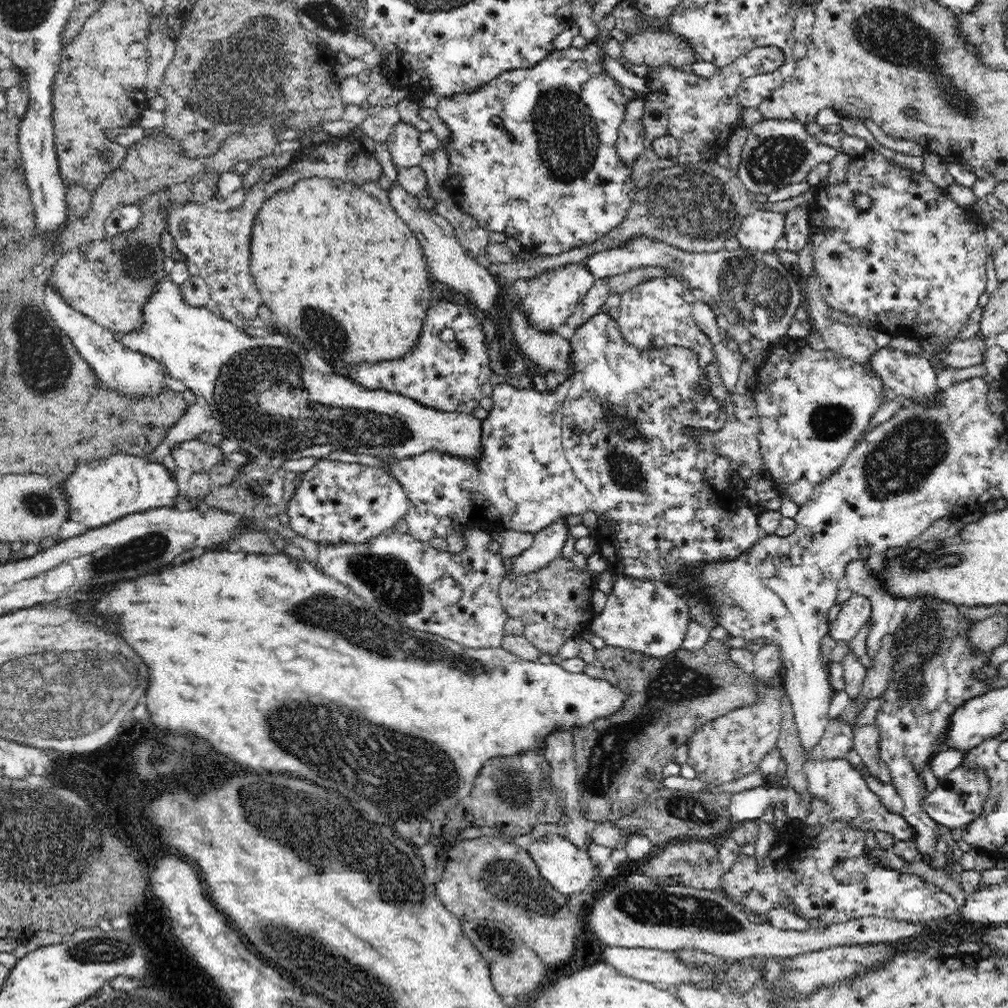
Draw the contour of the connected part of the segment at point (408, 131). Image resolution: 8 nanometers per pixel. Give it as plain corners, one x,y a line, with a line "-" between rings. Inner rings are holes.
401,121
386,140
390,160
397,171
408,171
421,164
423,150
419,146
419,134
416,128

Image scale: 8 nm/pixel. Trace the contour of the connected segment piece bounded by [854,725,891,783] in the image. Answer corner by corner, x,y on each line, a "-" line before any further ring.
872,726
854,727
855,750
863,761
865,771
874,773
878,777
890,782
888,767
882,757
878,729

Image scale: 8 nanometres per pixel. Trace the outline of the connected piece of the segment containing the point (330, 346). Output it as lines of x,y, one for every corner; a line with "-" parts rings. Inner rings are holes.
308,178
296,184
292,191
279,193
265,208
258,213
252,236
252,273
263,294
265,305
274,312
278,326
294,336
294,340
307,352
316,352
330,364
342,369
358,366
376,366
386,362
398,362
418,350
420,338
424,336
426,318
432,306
432,280
424,249
414,235
414,231
404,222
397,212
390,210
393,206
384,206
382,202
370,196
360,188
344,184
338,180

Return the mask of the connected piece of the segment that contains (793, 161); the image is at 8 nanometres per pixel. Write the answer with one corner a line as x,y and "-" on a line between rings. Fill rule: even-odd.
762,119
748,130
741,154
742,163
738,172
744,186
755,194
770,195
790,184
808,181
812,170
823,163
833,162
842,155
842,148
824,146
812,137
808,128
792,120

